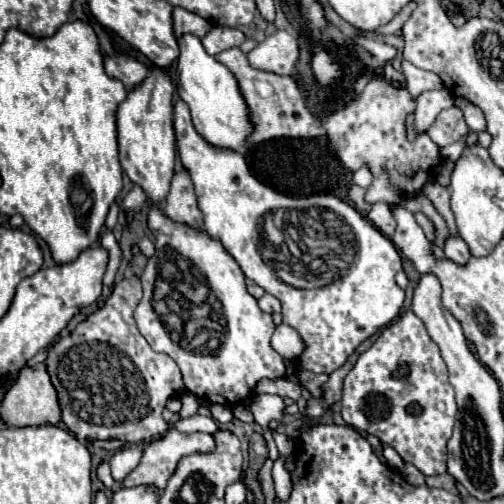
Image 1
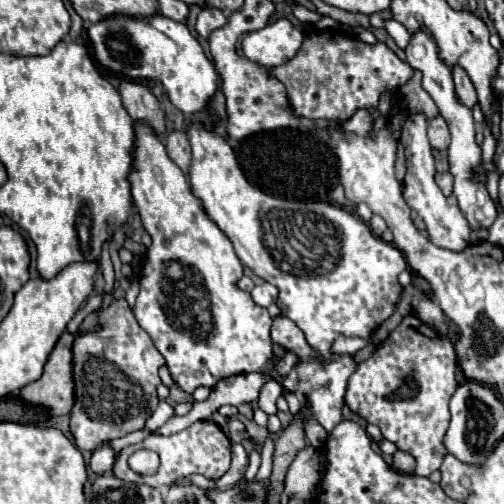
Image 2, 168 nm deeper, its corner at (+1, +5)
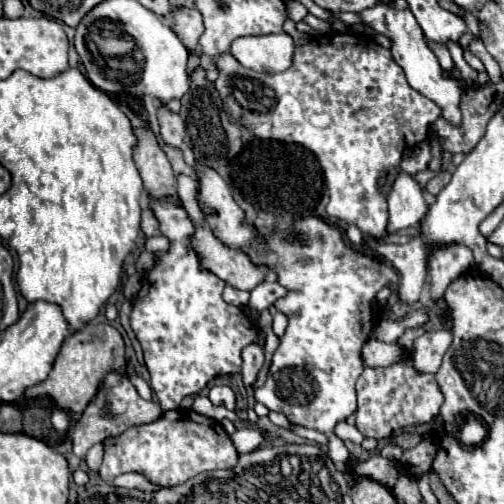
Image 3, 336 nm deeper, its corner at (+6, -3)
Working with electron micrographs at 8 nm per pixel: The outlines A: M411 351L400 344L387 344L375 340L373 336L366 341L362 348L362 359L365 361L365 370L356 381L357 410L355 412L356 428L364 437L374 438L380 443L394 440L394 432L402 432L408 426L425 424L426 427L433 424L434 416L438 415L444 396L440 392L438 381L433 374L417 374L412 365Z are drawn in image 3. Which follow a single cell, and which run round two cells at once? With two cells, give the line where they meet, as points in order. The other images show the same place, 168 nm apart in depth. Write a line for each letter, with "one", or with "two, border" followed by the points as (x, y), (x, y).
A: two, border (409, 357), (386, 366), (366, 366)

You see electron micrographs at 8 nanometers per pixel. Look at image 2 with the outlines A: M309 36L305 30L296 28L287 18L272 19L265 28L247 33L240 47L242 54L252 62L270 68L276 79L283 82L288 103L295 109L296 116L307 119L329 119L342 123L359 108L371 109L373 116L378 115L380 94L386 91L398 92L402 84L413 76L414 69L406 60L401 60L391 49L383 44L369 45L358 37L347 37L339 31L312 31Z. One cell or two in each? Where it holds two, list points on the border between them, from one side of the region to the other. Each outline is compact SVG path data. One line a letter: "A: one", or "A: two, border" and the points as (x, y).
A: two, border (306, 33), (297, 51), (289, 59), (281, 65), (270, 68)

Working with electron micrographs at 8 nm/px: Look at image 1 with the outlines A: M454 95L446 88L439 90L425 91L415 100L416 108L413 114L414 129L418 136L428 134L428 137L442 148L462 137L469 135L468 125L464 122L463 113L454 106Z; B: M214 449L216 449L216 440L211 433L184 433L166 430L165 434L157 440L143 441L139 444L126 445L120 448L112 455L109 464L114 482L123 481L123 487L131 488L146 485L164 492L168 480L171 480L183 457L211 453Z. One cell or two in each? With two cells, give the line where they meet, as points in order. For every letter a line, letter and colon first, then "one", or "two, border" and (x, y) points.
A: two, border (453, 106), (445, 108), (433, 120), (427, 129), (427, 133)
B: two, border (149, 441), (139, 461), (123, 480)

